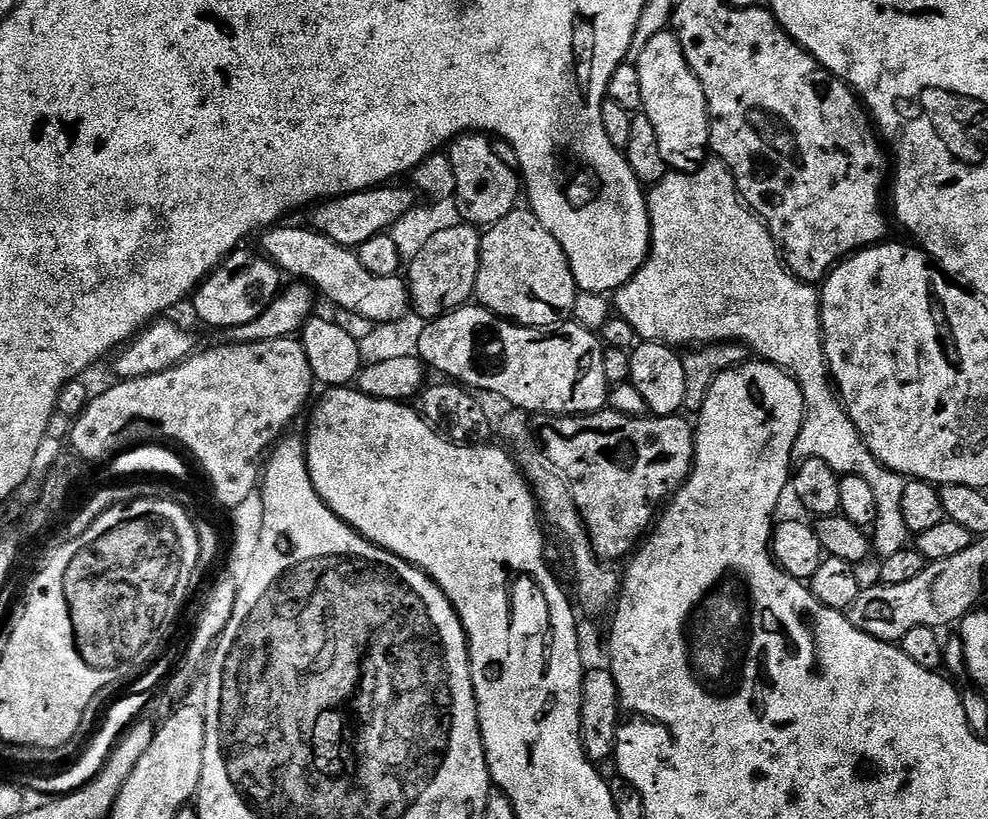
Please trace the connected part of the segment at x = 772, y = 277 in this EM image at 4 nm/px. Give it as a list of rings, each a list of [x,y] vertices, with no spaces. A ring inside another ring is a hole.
[[[715,158],[705,159],[704,163],[696,172],[673,172],[669,171],[668,175],[658,184],[651,185],[648,197],[648,219],[651,222],[651,246],[649,254],[644,261],[643,267],[636,272],[632,280],[616,290],[613,295],[615,311],[633,326],[634,330],[643,341],[664,343],[671,347],[680,348],[682,344],[692,344],[688,346],[706,346],[717,342],[735,342],[738,344],[746,344],[753,353],[756,352],[761,361],[769,364],[777,364],[779,368],[783,368],[785,372],[790,373],[797,382],[800,383],[800,389],[804,395],[804,425],[798,434],[798,438],[794,442],[793,457],[797,461],[809,460],[810,458],[822,458],[822,462],[826,462],[826,466],[830,466],[840,476],[857,476],[863,478],[874,489],[874,499],[878,502],[878,514],[876,515],[876,523],[874,525],[874,552],[880,560],[891,558],[892,555],[898,554],[898,550],[909,547],[910,533],[906,522],[902,519],[902,490],[906,483],[905,477],[898,472],[891,472],[885,464],[880,463],[878,458],[874,458],[872,451],[866,446],[866,442],[860,437],[860,431],[854,426],[854,422],[848,416],[848,409],[838,399],[838,393],[834,387],[833,381],[830,379],[828,371],[828,359],[824,356],[824,331],[820,325],[820,293],[811,284],[806,284],[804,281],[793,276],[788,271],[781,255],[780,249],[776,247],[774,238],[768,233],[768,227],[764,221],[745,204],[744,199],[740,196],[740,192],[736,189],[734,178],[730,174],[727,166],[720,163]]]

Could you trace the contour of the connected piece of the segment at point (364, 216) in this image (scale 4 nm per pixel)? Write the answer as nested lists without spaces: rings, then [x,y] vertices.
[[[396,186],[368,188],[365,192],[352,192],[348,196],[334,196],[317,203],[314,208],[314,211],[316,211],[316,221],[314,221],[316,231],[321,232],[326,238],[338,242],[343,248],[353,250],[358,249],[361,244],[366,243],[368,239],[374,238],[376,235],[387,233],[404,214],[418,204],[417,193],[411,187],[408,187],[409,189],[392,187]]]

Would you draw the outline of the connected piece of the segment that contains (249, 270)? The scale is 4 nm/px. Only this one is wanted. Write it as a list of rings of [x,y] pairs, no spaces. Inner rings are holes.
[[[263,254],[240,255],[229,256],[200,283],[191,297],[190,305],[196,311],[197,318],[212,328],[227,330],[246,326],[246,322],[254,322],[254,318],[262,315],[282,291],[282,273],[273,260]]]

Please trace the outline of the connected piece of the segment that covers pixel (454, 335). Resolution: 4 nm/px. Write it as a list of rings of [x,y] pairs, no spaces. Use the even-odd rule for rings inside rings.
[[[479,306],[456,308],[438,320],[427,321],[418,345],[420,359],[431,371],[433,368],[441,372],[444,375],[441,377],[472,390],[502,394],[502,398],[506,398],[506,402],[514,407],[529,414],[540,412],[541,417],[585,416],[591,412],[605,411],[610,385],[602,366],[604,350],[599,335],[578,323],[556,324],[552,329],[526,328]]]

